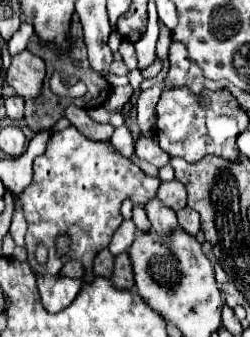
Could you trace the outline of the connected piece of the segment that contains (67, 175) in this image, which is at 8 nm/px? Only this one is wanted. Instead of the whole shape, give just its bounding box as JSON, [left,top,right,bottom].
[19,126,161,312]

